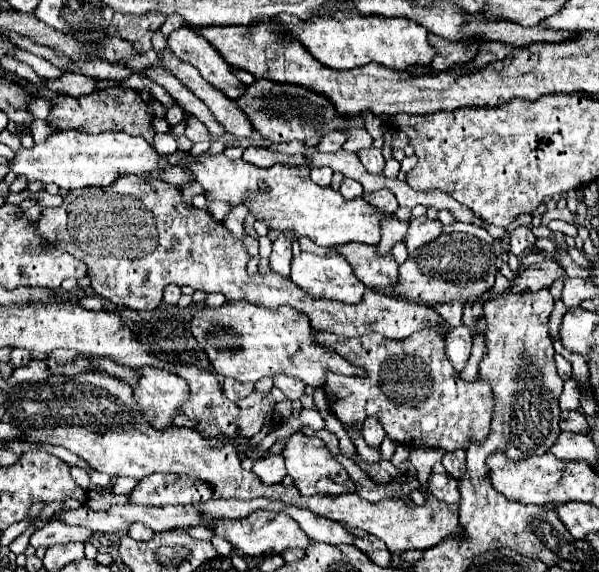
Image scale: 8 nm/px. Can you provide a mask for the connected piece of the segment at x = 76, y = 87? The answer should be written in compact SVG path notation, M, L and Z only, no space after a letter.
M67 72L67 74L63 74L59 79L47 80L46 89L63 92L63 94L69 94L69 96L79 98L79 96L85 96L85 94L95 92L95 84L97 84L95 78Z

